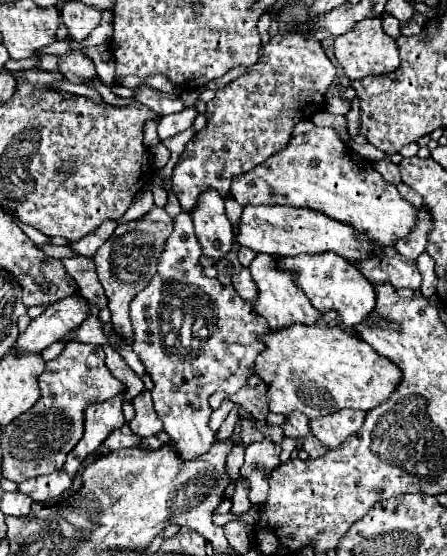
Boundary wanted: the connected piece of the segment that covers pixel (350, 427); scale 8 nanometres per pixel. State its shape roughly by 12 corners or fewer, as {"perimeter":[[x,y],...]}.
{"perimeter":[[337,410],[309,420],[309,430],[335,448],[359,430],[363,410]]}

